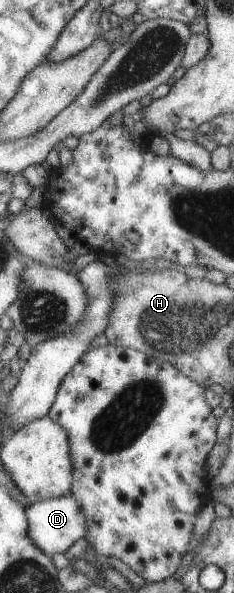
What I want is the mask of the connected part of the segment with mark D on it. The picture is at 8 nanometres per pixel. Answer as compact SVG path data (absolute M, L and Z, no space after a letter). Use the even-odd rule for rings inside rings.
M67 494L58 498L47 498L24 506L27 522L26 534L29 539L46 555L64 551L86 532L85 516L80 505Z

